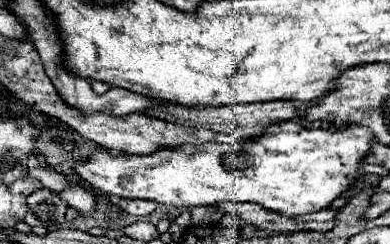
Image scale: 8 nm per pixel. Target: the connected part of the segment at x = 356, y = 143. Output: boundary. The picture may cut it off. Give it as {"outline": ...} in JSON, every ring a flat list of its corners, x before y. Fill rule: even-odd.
{"outline":[[279,121,273,123,269,127,265,127,265,131,249,141,243,143,241,149,235,149,233,145,227,143,203,143,203,145,177,145,177,147,161,147,149,155,133,155,133,153,113,153,105,147,97,147,95,153,91,153,91,157,87,157,85,161,77,163,77,175,81,179,85,179,91,187,99,189,103,195,115,195,115,197,123,197,123,199,151,199,155,203,163,203,163,205,173,205,173,207,197,207,197,205,215,205,215,203,225,203,225,201,251,201,251,203,259,203,261,207,265,207,267,211,279,211,283,215,303,215,303,213,313,213,313,211,321,211,325,207,331,205,331,201,335,197,339,197,343,191,349,189,349,185,353,183,353,179,361,173,359,167,363,165,363,157,369,151,369,145,373,143,373,133,367,127,361,125,347,125,345,129,321,129,321,127,311,127,311,125,303,125,299,121]]}

